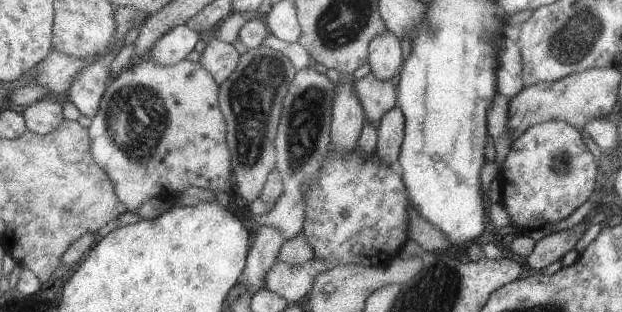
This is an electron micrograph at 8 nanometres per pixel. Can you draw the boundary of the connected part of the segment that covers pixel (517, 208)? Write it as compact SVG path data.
M549 120L532 125L520 137L512 140L508 155L501 165L498 179L500 181L500 204L510 217L511 226L526 231L545 229L547 225L557 223L570 216L587 201L596 181L596 161L582 143L581 130L566 121Z

